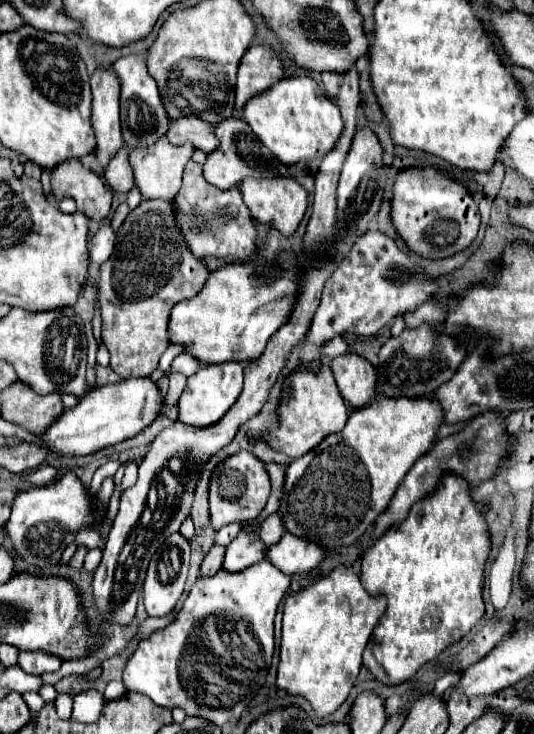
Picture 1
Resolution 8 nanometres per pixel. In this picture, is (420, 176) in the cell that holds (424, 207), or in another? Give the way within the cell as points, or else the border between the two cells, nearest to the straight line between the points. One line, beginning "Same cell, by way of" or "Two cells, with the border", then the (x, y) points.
Same cell, by way of (420, 197)

